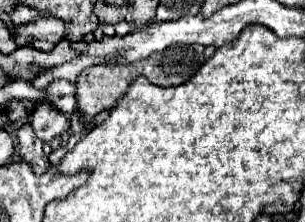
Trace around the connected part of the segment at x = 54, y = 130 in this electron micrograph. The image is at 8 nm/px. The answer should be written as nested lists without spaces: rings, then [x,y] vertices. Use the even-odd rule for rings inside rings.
[[[43,102],[37,106],[37,112],[33,112],[31,126],[33,126],[37,138],[41,138],[43,142],[51,142],[53,138],[57,138],[65,130],[69,130],[71,124],[63,112],[55,110],[51,104]]]

